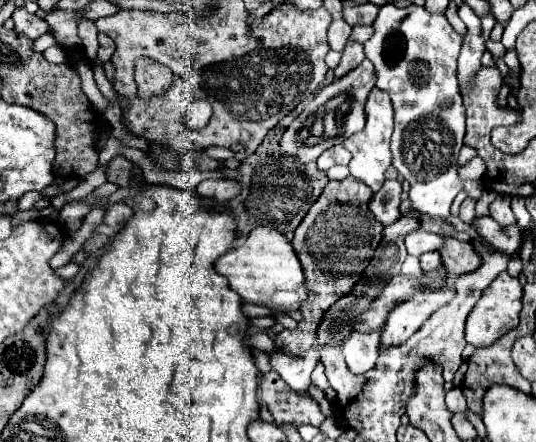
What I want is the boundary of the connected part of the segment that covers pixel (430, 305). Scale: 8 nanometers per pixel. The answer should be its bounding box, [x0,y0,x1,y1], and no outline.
[381,285,455,347]

